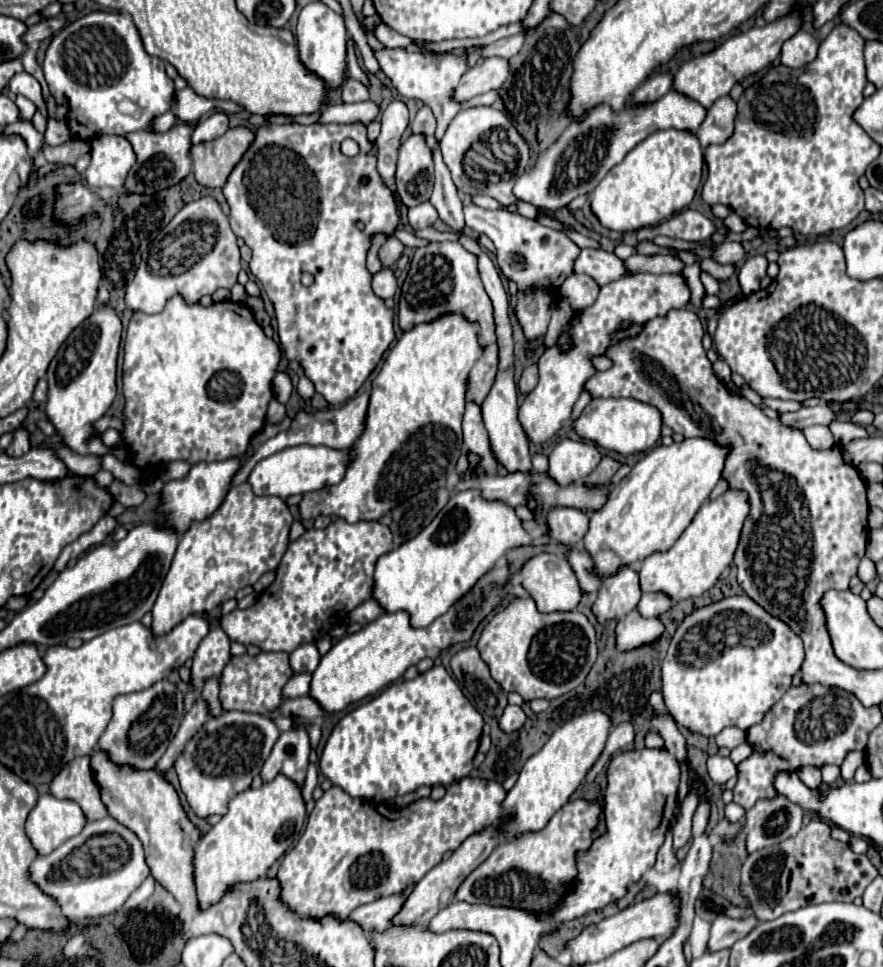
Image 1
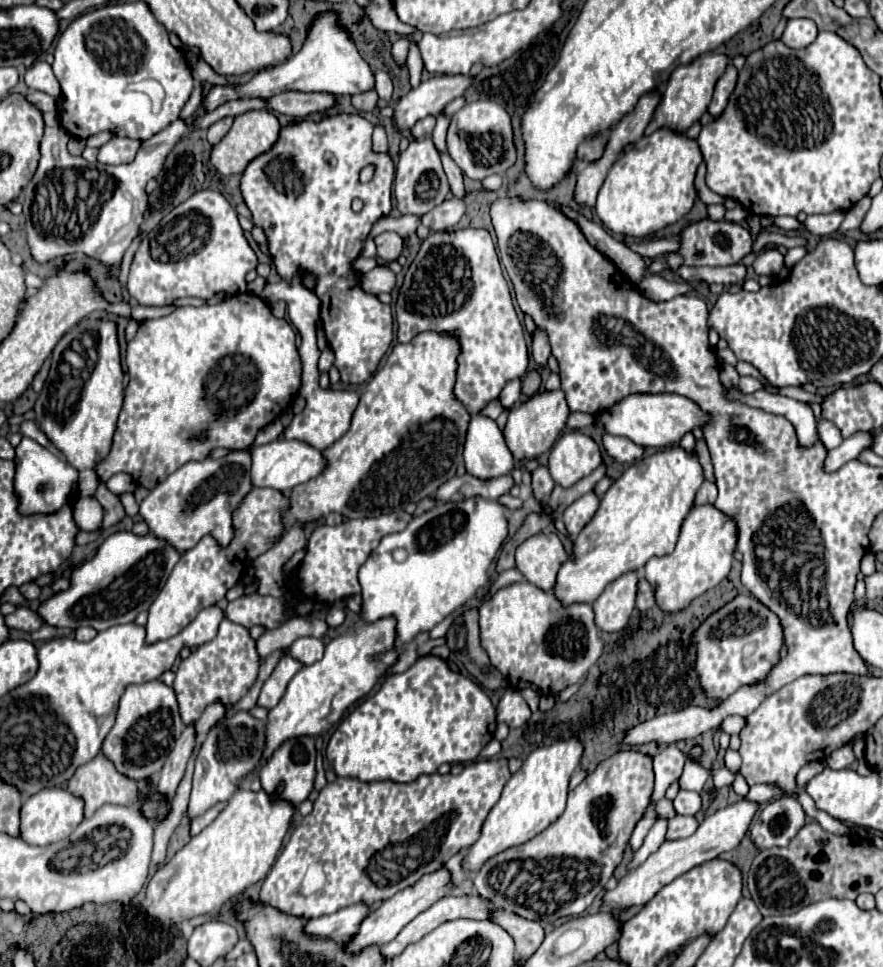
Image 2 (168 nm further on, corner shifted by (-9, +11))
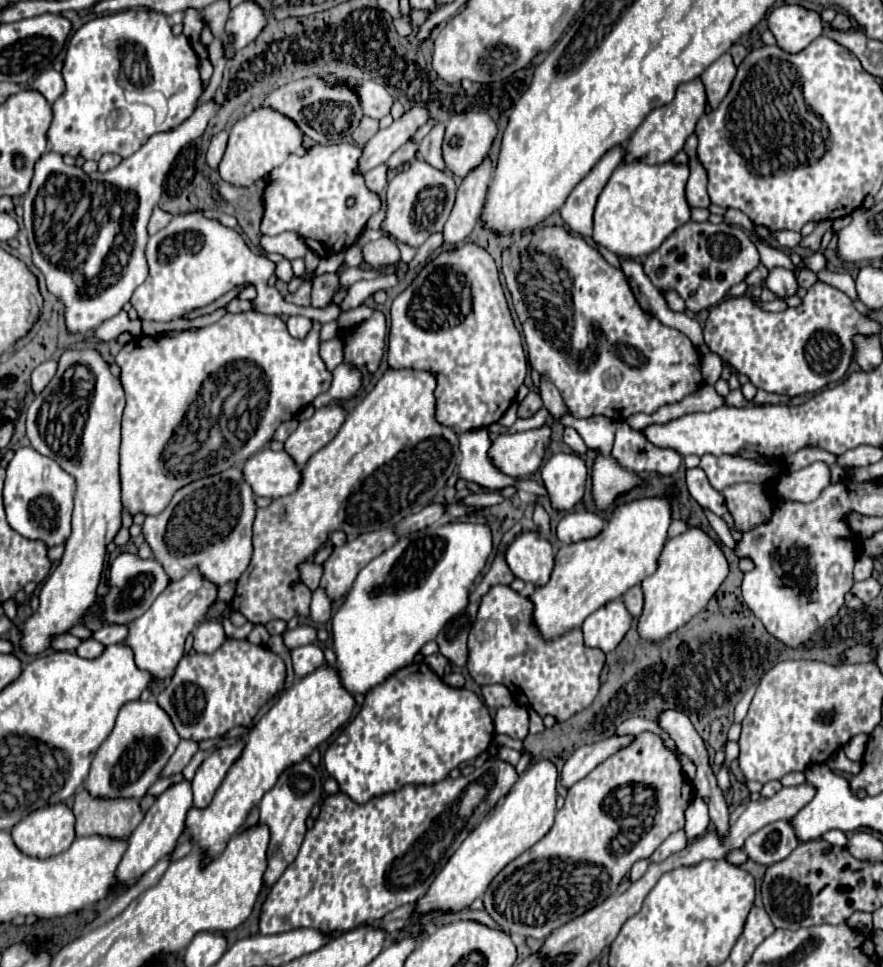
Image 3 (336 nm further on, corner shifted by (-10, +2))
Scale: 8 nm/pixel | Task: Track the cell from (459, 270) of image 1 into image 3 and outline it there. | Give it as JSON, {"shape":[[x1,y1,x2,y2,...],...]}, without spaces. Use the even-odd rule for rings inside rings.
{"shape":[[464,243,450,251,442,251,422,267,416,279,392,303,388,365,428,369,438,377,436,387,436,419,452,427,458,435,470,429,490,427,512,405,518,387,526,379,528,359,522,349,522,337,512,321,496,263,492,255,476,245]]}

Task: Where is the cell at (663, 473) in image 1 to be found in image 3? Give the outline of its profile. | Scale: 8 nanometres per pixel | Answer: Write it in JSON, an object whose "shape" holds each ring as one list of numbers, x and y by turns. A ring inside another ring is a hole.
{"shape":[[660,495,622,503,612,511,596,537,558,549,550,581,530,593,534,621,544,639,556,639,580,627,582,621,604,603,622,597,630,587,658,569,658,557,668,541,668,527,672,523,672,501,674,495]]}

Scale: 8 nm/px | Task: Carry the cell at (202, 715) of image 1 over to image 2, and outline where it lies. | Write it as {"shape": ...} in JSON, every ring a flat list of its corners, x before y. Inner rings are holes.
{"shape":[[193,726,185,728,183,734,179,736,179,740,175,742,175,748,173,752,167,756,167,762,163,766,163,770,159,772,159,780,157,780,157,792,167,800,171,802,177,788,179,788,179,782,185,774,185,764,187,764,187,758,191,756,191,750,195,746,195,736,193,736]]}

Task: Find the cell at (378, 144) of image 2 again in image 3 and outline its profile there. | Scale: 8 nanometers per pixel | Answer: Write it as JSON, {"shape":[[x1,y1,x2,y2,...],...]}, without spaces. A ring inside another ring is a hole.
{"shape":[[386,163,370,169,370,173,366,173,366,185,368,185,368,189,374,191,374,193,378,193,378,195,380,195,382,191,386,191,386,185,388,185,386,173,388,173]]}

